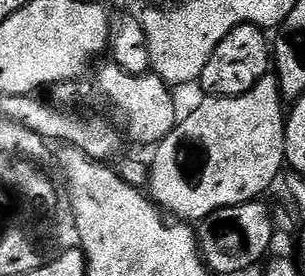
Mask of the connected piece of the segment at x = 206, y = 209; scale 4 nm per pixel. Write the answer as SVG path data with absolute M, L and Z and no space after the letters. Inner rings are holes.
M272 74L262 77L258 82L258 86L254 86L254 90L250 90L244 96L208 96L204 98L204 101L202 101L185 120L183 117L183 119L177 123L172 133L170 133L165 140L161 140L159 144L155 145L154 152L156 152L156 157L150 160L149 180L146 187L147 195L157 208L167 213L169 217L175 218L180 222L199 222L226 206L238 206L251 200L261 199L261 197L265 195L263 192L279 178L280 167L283 169L286 164L284 159L285 123L286 104L280 94L280 81Z

